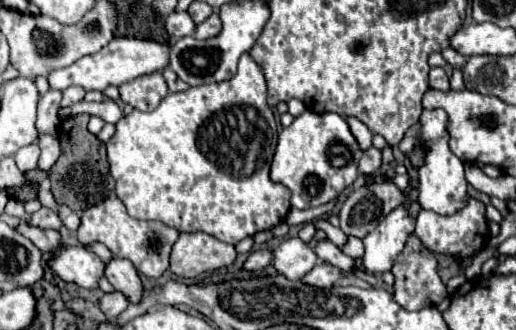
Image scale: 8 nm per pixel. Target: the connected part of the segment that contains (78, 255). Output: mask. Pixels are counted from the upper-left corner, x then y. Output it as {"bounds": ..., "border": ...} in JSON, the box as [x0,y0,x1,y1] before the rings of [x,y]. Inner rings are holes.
{"bounds":[47,246,103,288],"border":[[[63,246],[47,266],[65,282],[75,282],[83,288],[97,288],[97,280],[103,276],[103,260],[85,246]]]}

